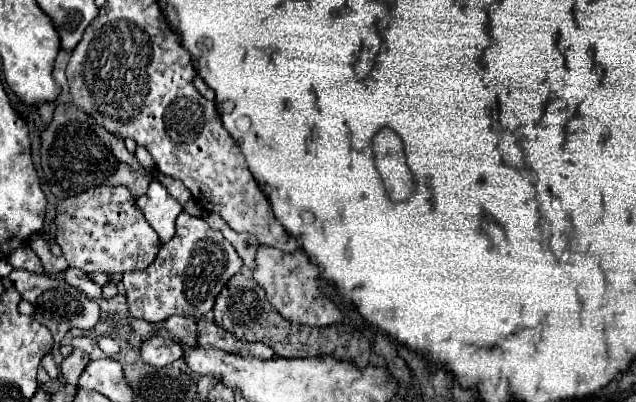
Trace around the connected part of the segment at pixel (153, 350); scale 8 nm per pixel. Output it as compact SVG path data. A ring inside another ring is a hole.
M153 336L141 344L141 358L147 364L153 364L155 368L163 368L163 366L179 360L181 356L183 356L181 346L163 336Z

